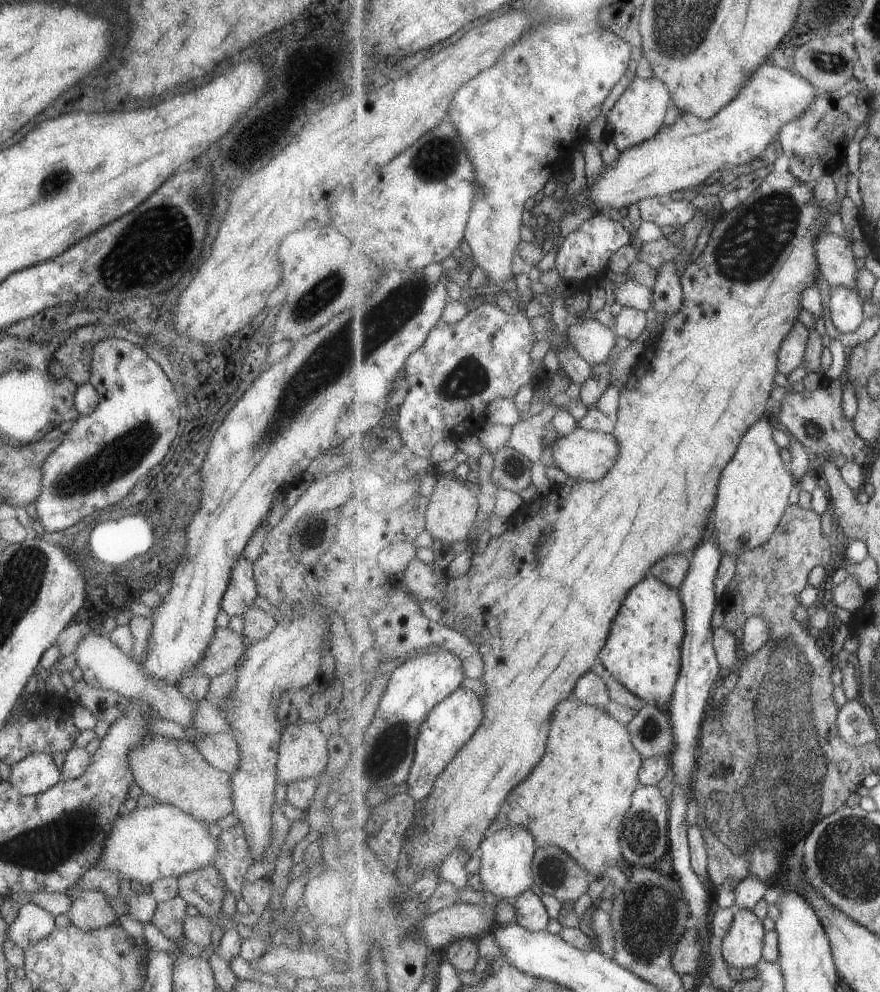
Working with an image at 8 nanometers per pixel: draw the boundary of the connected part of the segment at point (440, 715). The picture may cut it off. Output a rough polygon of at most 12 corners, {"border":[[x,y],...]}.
{"border":[[460,687],[421,727],[407,791],[421,802],[484,720]]}

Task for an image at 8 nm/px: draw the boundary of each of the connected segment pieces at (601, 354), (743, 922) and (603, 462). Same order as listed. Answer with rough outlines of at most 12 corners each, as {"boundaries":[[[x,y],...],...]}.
{"boundaries":[[[593,317],[576,318],[567,340],[589,364],[605,362],[616,332]],[[740,908],[720,942],[737,970],[764,958],[763,919]],[[579,428],[555,440],[555,466],[596,481],[620,458],[613,433]]]}

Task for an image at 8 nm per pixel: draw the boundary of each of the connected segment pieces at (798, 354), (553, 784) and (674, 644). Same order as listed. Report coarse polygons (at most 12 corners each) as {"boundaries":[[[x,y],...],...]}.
{"boundaries":[[[797,321],[779,353],[778,370],[789,376],[808,351],[809,328]],[[565,700],[486,836],[525,827],[606,880],[644,759],[605,707]],[[645,578],[598,658],[643,704],[668,708],[686,608]]]}

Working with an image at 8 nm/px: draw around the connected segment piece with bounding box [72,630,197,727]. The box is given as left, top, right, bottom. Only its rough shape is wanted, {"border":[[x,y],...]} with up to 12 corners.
{"border":[[107,635],[72,652],[82,679],[191,726],[197,702],[150,677]]}

